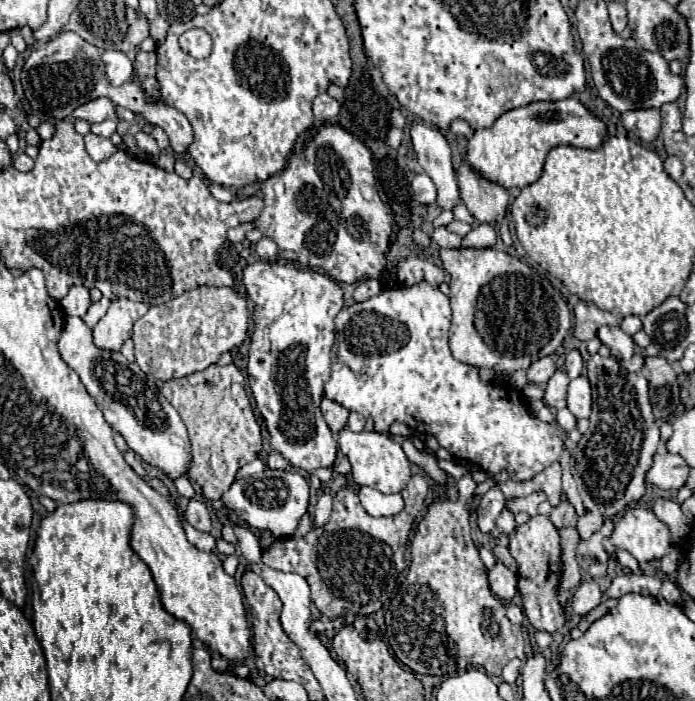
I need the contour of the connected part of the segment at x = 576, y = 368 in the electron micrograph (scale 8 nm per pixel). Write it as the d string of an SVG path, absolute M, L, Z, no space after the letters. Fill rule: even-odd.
M570 350L566 354L566 374L570 378L576 378L580 376L580 372L582 372L582 356L578 350Z

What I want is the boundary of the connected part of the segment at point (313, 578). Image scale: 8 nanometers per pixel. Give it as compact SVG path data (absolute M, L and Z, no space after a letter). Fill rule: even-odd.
M414 474L402 490L404 510L390 518L374 518L360 506L356 492L342 488L334 494L334 510L326 526L314 528L302 538L278 538L262 552L262 562L270 568L304 576L316 608L328 618L372 614L392 596L398 576L406 570L406 542L418 512L425 507L426 494L426 478Z

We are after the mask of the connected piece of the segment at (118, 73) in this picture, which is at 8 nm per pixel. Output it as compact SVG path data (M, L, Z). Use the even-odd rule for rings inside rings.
M104 50L102 52L102 62L106 64L106 76L110 78L110 82L114 86L132 80L134 68L132 68L132 62L128 60L128 56L124 52Z

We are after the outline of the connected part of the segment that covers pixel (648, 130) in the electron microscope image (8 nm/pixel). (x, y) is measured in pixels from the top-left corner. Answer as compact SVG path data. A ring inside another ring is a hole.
M638 110L638 112L624 112L622 124L628 132L638 136L642 142L652 144L660 134L660 110Z

